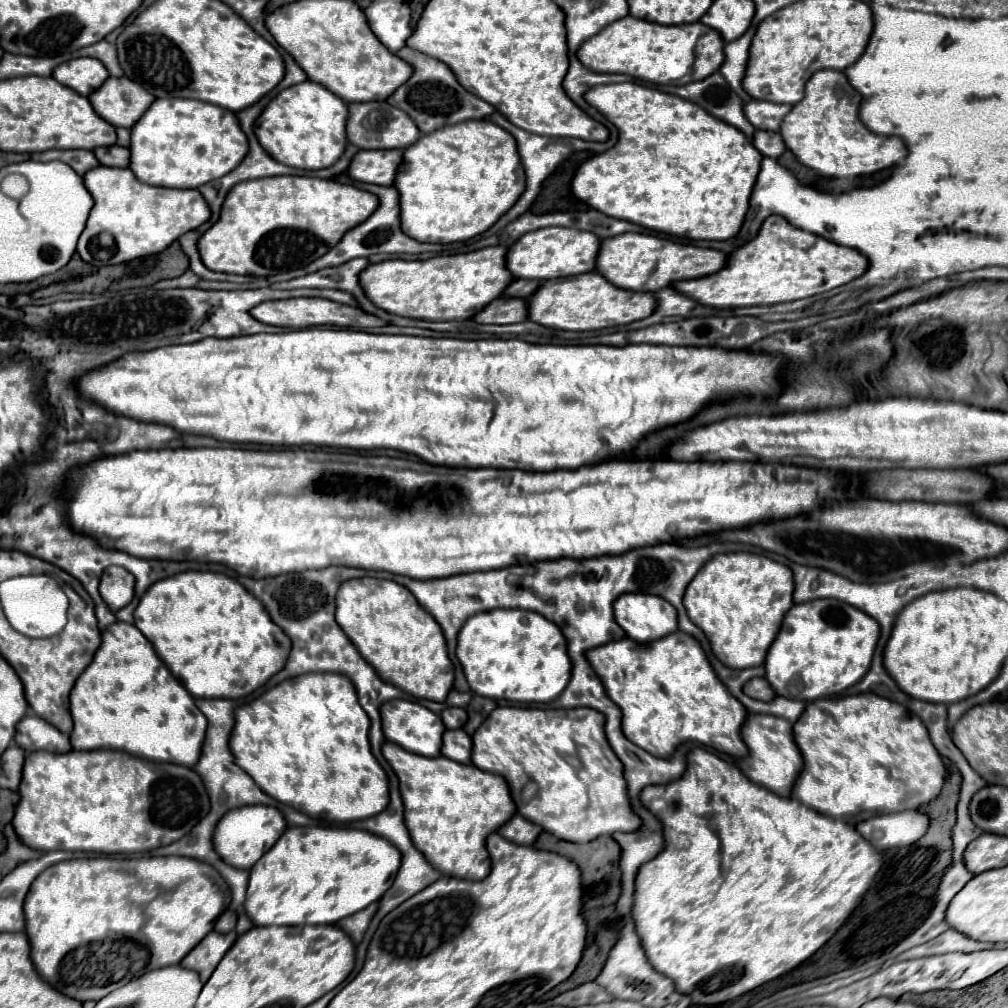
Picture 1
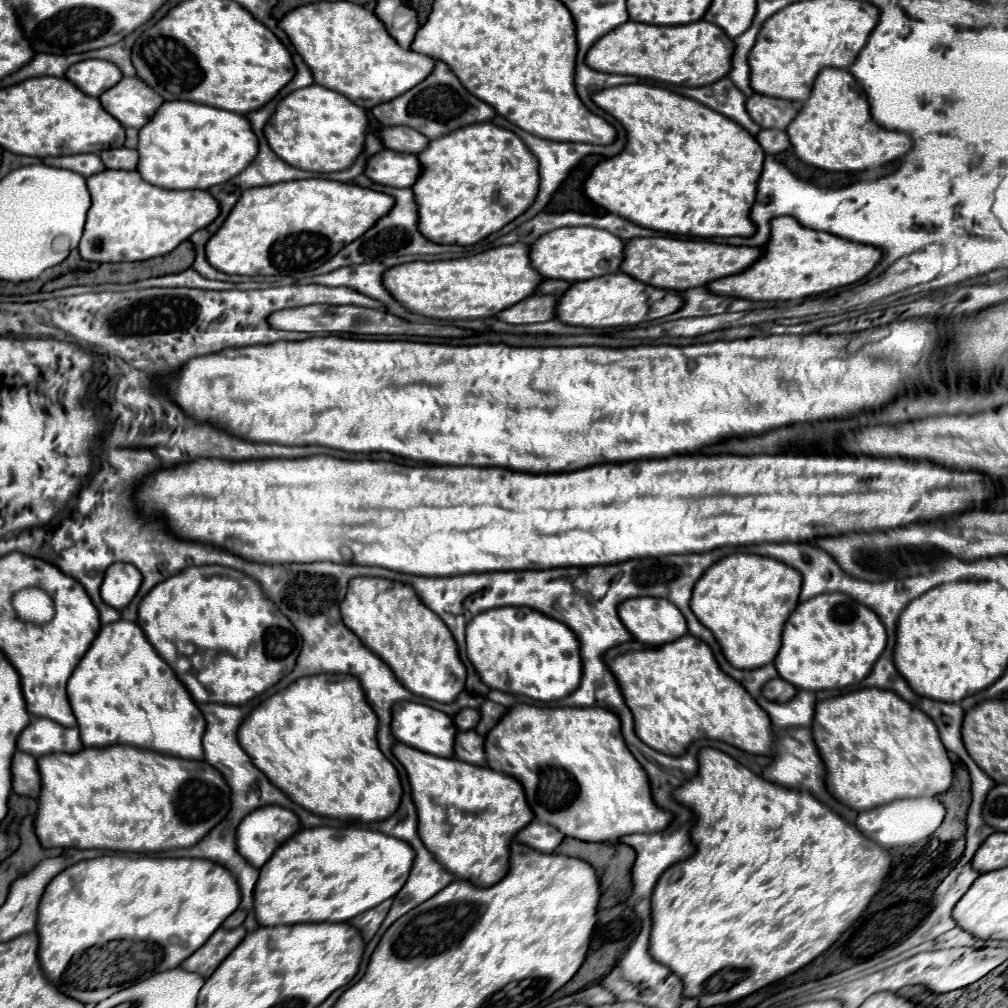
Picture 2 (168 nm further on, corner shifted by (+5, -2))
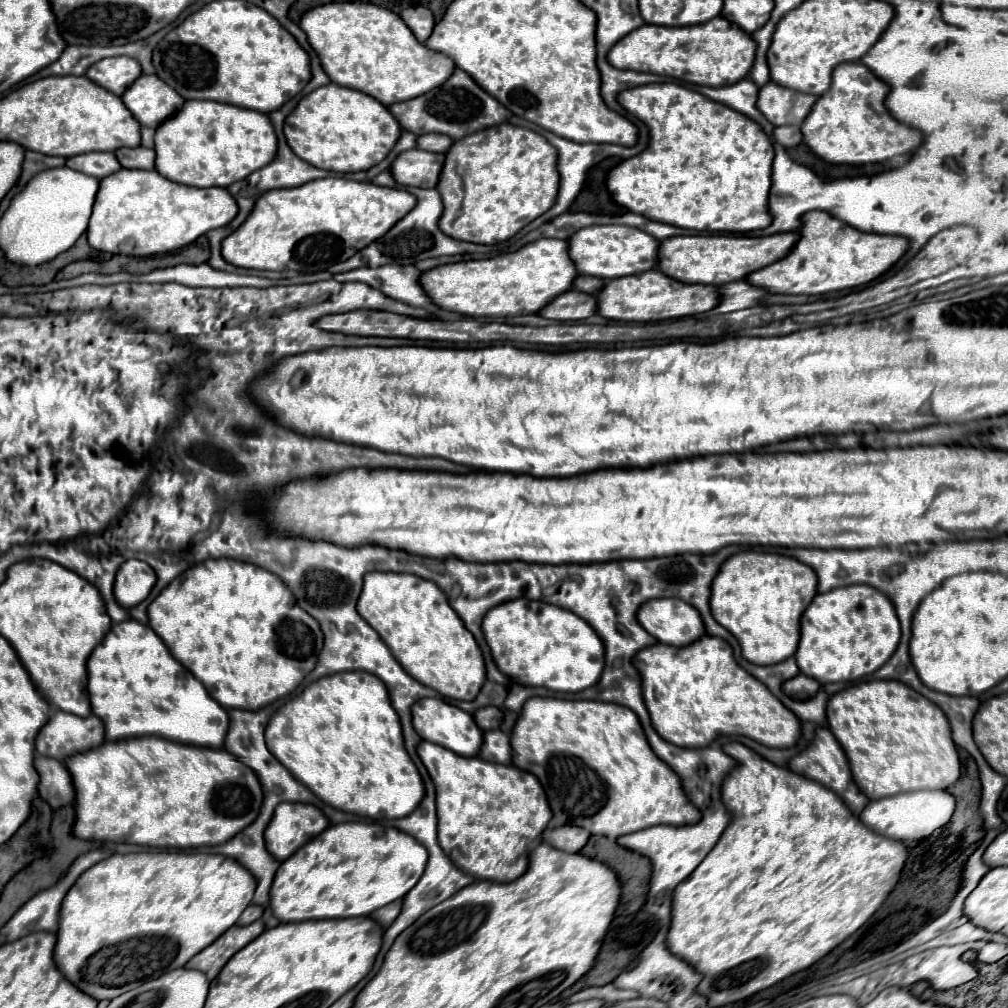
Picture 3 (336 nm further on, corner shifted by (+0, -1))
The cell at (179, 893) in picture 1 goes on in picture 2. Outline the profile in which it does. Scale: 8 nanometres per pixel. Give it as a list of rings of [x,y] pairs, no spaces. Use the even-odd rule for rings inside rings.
[[[104,855],[80,861],[56,875],[40,899],[36,923],[40,967],[60,993],[80,1003],[100,1003],[132,981],[178,967],[208,941],[238,905],[236,879],[228,869],[208,859]]]

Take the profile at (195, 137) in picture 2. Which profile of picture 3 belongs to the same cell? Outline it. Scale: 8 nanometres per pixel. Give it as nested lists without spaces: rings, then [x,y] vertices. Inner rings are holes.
[[[187,100],[175,116],[157,128],[155,152],[157,172],[167,180],[195,188],[227,188],[275,158],[277,134],[263,112],[213,100]]]

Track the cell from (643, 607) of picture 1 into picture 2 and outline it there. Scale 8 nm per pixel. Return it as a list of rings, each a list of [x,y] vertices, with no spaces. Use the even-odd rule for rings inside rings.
[[[626,599],[618,605],[618,617],[634,639],[652,647],[686,635],[686,619],[668,599]]]

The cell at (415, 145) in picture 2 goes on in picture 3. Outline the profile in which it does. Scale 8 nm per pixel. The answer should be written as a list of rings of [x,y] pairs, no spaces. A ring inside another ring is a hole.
[[[425,134],[425,136],[419,136],[417,144],[419,144],[421,150],[445,154],[445,152],[451,148],[453,138],[449,138],[449,136],[445,136],[445,134]]]

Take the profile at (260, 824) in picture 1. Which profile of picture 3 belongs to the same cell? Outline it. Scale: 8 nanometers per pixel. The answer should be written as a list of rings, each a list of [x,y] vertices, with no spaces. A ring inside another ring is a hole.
[[[279,804],[265,830],[267,850],[283,862],[327,826],[327,816],[313,804]]]

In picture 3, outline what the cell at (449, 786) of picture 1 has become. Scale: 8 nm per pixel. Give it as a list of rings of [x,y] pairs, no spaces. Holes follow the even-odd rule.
[[[425,740],[417,754],[435,782],[439,846],[453,864],[477,880],[513,882],[523,876],[529,868],[529,844],[545,832],[553,816],[537,776],[517,766],[459,756]]]

